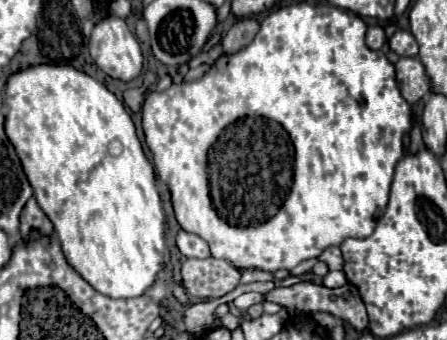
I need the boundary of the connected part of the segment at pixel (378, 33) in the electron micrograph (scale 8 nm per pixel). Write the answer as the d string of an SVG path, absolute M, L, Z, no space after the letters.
M369 27L367 35L365 35L365 45L373 51L381 49L381 45L385 43L385 31L381 27Z

